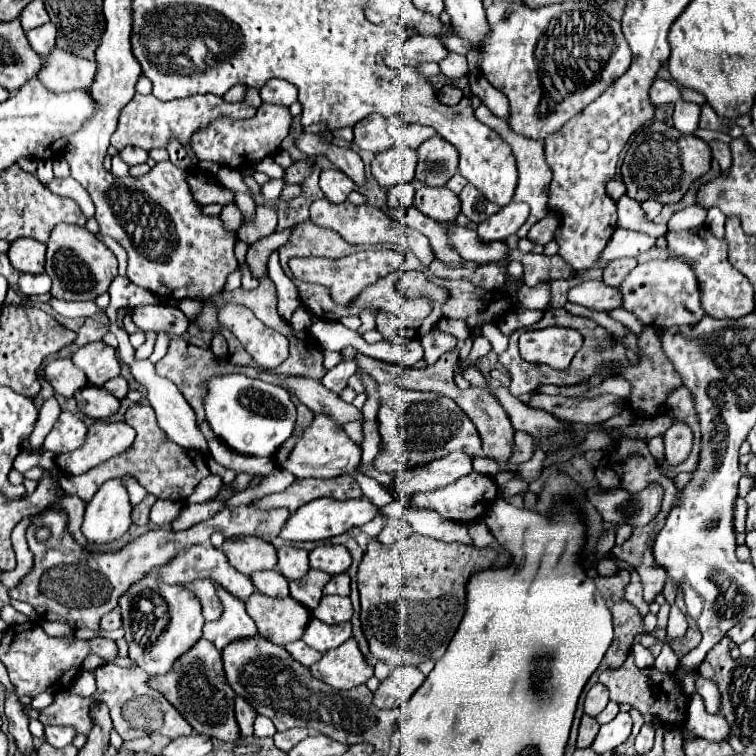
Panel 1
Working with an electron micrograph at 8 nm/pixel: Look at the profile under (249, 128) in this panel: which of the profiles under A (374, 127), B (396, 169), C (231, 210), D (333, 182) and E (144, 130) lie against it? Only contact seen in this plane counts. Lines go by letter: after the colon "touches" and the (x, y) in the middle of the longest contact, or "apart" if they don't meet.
A: apart
B: apart
C: apart
D: apart
E: touches (216, 118)

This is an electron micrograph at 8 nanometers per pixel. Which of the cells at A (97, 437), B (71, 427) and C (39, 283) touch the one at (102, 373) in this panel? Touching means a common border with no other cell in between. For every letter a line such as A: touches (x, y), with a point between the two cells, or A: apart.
A: apart
B: apart
C: apart

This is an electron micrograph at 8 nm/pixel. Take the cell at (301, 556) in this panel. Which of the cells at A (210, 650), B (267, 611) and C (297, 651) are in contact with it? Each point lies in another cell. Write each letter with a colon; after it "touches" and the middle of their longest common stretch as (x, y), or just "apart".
A: apart
B: apart
C: apart

